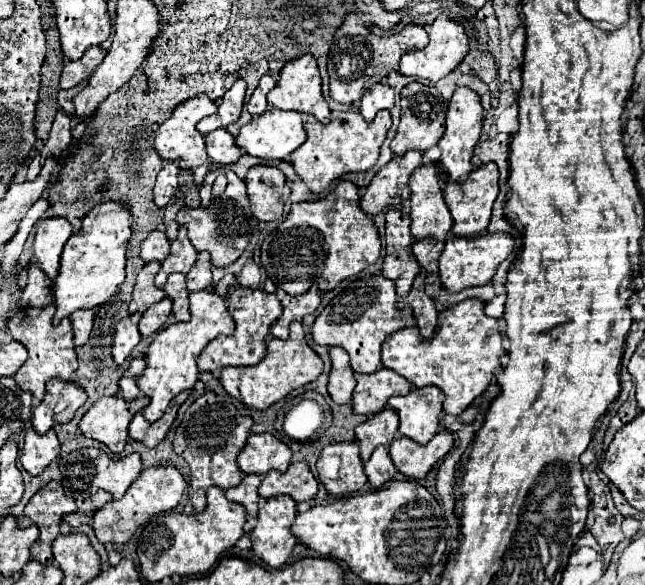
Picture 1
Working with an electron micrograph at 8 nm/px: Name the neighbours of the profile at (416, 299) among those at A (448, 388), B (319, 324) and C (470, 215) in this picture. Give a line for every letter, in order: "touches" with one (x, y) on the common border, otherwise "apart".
A: touches (435, 328)
B: touches (412, 312)
C: apart

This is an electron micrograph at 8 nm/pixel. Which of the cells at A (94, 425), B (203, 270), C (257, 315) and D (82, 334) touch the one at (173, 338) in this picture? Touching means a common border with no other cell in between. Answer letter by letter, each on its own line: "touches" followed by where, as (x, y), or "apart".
A: touches (148, 403)
B: touches (197, 291)
C: touches (218, 335)
D: apart

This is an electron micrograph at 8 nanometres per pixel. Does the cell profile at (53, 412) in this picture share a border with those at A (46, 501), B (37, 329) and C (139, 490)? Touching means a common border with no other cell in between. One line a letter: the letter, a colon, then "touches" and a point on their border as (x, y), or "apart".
A: apart
B: touches (49, 380)
C: apart

